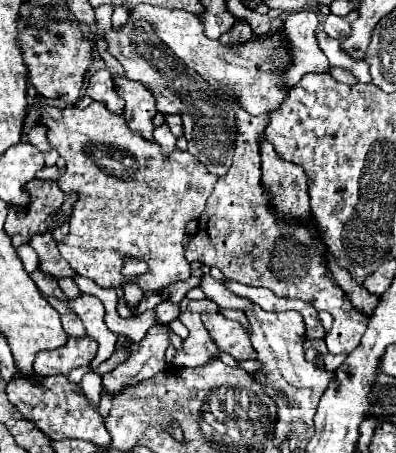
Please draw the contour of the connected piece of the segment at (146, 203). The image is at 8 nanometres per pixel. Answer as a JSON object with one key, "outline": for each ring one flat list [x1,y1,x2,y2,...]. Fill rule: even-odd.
{"outline":[[93,101,87,109,65,107,63,119,53,121,47,113,39,117,39,123,47,125,47,141,59,155,67,161,65,175,59,179,61,191,77,191,79,199,73,207,69,233,67,237,57,243,61,257,73,267,75,273,81,273,93,279,99,287,123,287,127,283,139,285,143,291,165,289,177,281,189,279,189,261,183,255,183,239,187,237,187,223,197,221,205,209,205,203,217,183,217,175,209,173,209,169,193,159,187,151,175,149,169,157,161,153,161,145,153,139,141,139,137,131,129,131,125,123,125,111,121,115,113,115,105,107,105,103],[127,257,135,257,147,263,149,271,139,275,137,279,125,279,121,275,123,261]]}

